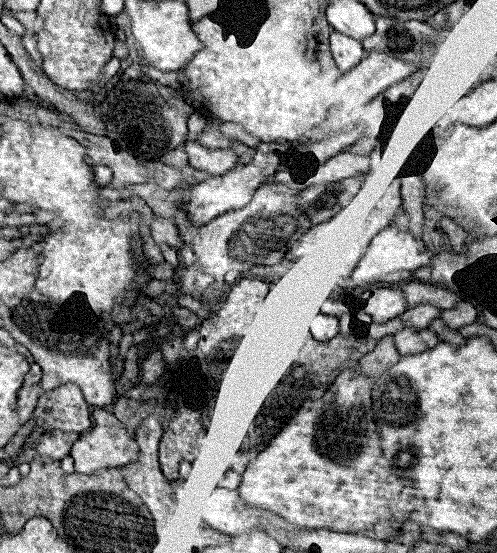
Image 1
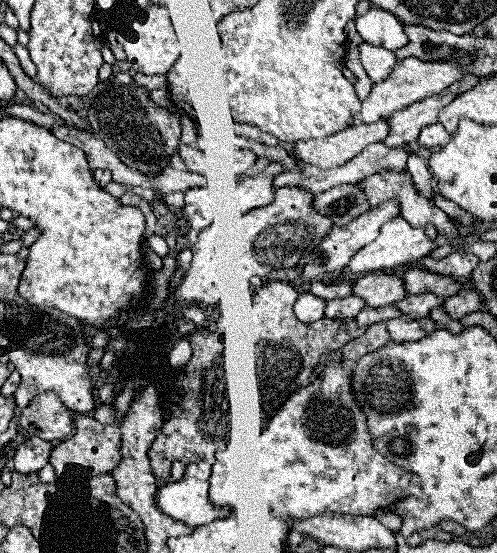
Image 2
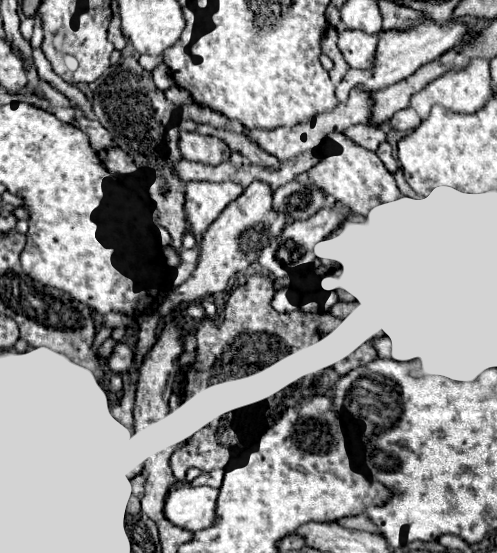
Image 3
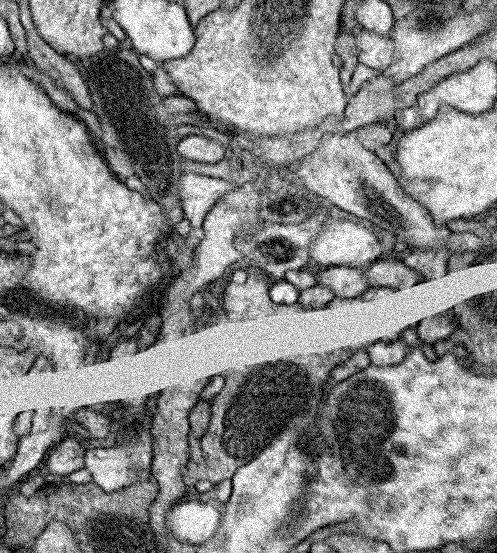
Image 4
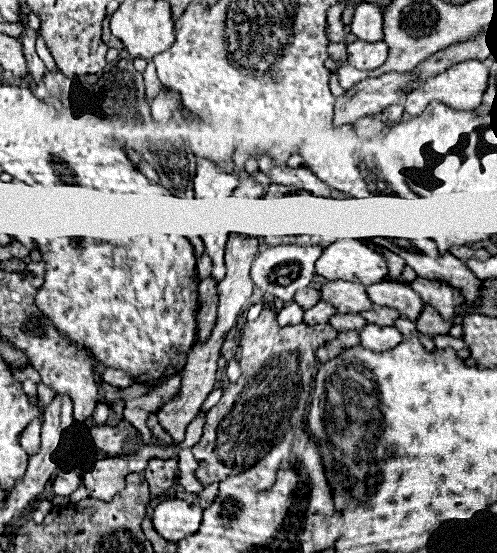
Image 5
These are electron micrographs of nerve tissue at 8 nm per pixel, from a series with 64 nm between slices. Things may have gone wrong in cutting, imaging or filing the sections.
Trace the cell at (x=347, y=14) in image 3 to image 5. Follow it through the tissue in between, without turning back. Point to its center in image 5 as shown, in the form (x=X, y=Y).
(x=367, y=24)

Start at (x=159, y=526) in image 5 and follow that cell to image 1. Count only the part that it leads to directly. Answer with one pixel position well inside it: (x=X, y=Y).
(x=222, y=508)

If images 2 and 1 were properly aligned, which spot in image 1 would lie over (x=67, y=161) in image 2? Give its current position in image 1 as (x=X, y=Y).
(x=70, y=156)

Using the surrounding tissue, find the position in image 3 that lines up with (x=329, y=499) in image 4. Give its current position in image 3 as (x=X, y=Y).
(x=326, y=494)

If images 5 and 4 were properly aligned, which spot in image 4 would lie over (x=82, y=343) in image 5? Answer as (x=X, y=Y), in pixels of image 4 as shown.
(x=63, y=310)

